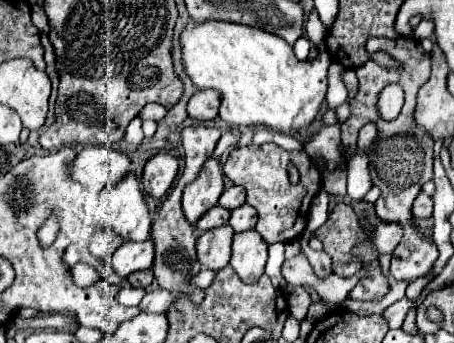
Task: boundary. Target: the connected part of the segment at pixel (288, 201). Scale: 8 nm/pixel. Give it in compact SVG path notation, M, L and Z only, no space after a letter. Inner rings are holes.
M265 143L263 147L241 147L235 149L229 159L225 161L225 175L235 183L245 187L247 191L247 203L259 211L259 223L257 233L263 237L265 243L287 243L291 239L297 239L305 229L305 215L311 205L311 199L321 189L321 175L317 171L317 165L311 161L311 157L301 151L285 151L283 147L275 143ZM295 163L299 167L301 179L297 185L291 185L287 179L287 165Z

